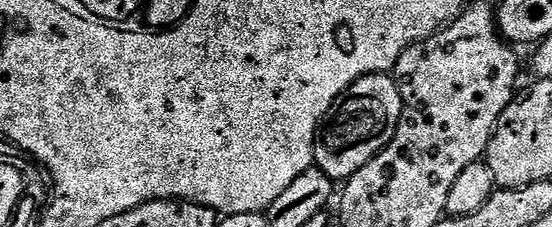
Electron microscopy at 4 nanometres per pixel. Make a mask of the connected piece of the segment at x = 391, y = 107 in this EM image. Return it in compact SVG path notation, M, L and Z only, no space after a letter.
M391 74L367 75L354 81L354 85L346 88L344 94L329 109L328 118L318 132L315 166L319 167L320 171L326 173L333 181L348 180L351 175L358 173L358 169L362 169L367 163L374 161L374 157L378 157L378 153L382 153L382 149L386 149L386 145L390 145L390 141L396 136L403 112L404 102L396 80Z

